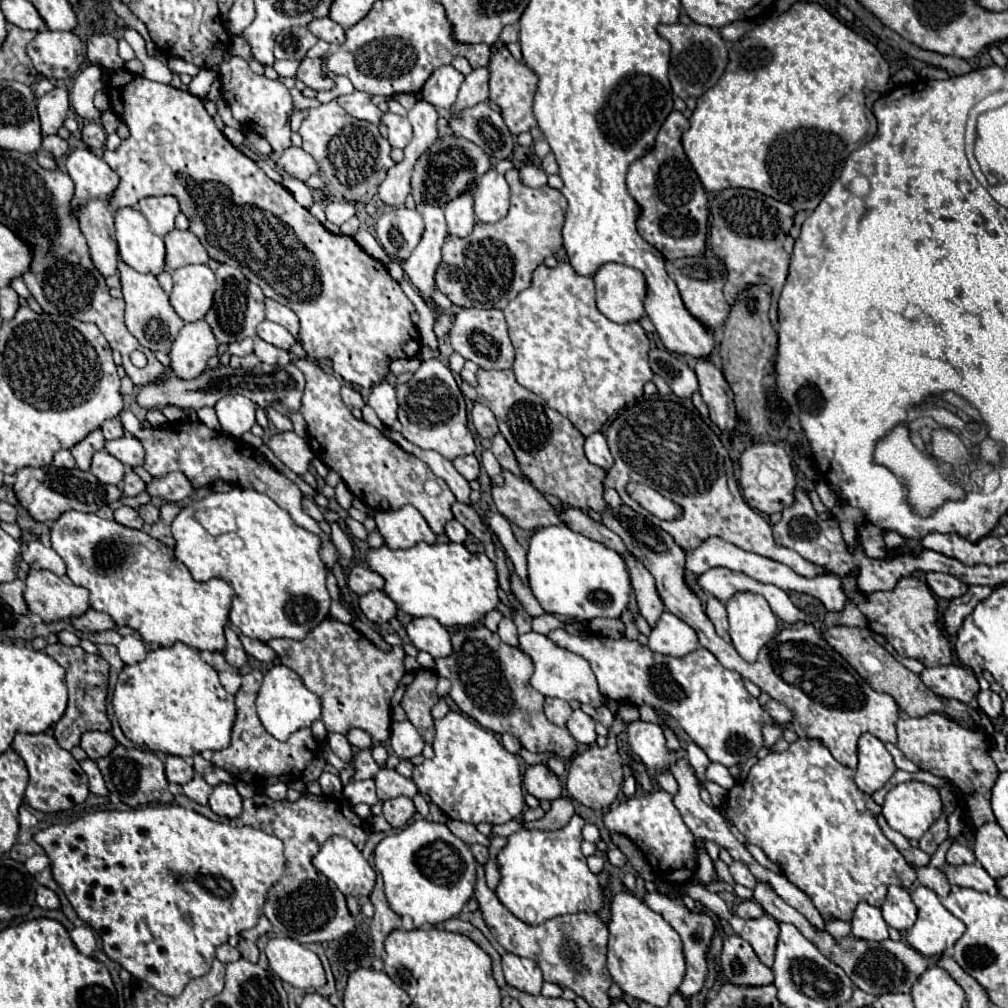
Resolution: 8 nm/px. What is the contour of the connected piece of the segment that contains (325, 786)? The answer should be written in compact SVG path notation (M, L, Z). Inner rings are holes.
M324 771L324 773L320 775L318 783L320 783L320 787L322 787L322 791L324 791L326 795L330 795L330 793L334 793L334 791L340 791L340 789L342 789L340 779L338 779L336 775L328 773L328 771Z

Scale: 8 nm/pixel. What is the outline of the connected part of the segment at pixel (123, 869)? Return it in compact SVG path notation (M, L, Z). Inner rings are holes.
M148 805L148 807L132 809L132 811L94 811L94 813L82 815L80 819L66 823L66 825L56 823L56 825L46 827L34 835L34 841L48 855L50 867L52 867L52 879L60 885L60 889L68 897L70 905L78 913L78 917L82 921L86 921L88 927L100 935L102 951L112 961L116 961L120 967L124 967L132 977L146 981L148 985L152 985L154 989L158 989L160 993L164 993L168 997L180 995L192 979L204 977L212 967L216 947L226 943L230 935L238 935L246 929L252 929L258 923L262 905L266 901L266 893L282 877L284 865L286 865L286 859L282 853L282 841L278 837L258 831L250 825L234 827L228 823L218 823L218 821L212 821L212 819L208 819L192 809L180 807L180 805Z

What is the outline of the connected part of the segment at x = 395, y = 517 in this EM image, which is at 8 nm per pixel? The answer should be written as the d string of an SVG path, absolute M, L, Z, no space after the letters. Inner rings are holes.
M404 505L398 511L376 511L374 519L386 545L392 549L410 549L420 541L436 543L436 535L426 519L412 505Z

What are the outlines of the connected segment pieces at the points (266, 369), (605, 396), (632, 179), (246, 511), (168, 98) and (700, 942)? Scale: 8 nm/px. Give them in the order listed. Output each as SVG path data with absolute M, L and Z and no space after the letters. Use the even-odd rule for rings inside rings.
M260 363L258 367L252 367L252 369L232 369L232 367L220 365L216 369L206 369L196 379L180 379L180 377L166 375L158 381L142 385L142 387L138 387L136 403L144 409L164 409L164 407L200 409L200 407L214 407L216 401L228 393L240 393L240 395L248 397L250 401L254 401L256 405L260 405L262 409L274 407L278 413L286 415L288 411L300 409L302 389L304 389L302 371L296 369L292 363L286 367Z
M560 261L554 269L548 269L544 265L540 265L536 271L534 271L534 279L532 279L532 285L528 289L524 289L514 301L508 303L508 307L504 309L504 317L506 317L506 323L508 323L508 331L510 331L510 339L512 339L512 345L516 349L516 359L514 359L514 377L516 381L526 387L528 391L536 393L538 397L542 397L554 411L558 411L562 417L566 417L584 437L600 431L606 423L606 419L610 415L614 415L620 407L624 407L626 403L634 403L642 397L642 387L646 381L652 379L652 369L648 365L648 349L650 349L650 341L646 345L646 331L642 329L642 325L638 321L632 321L632 323L624 323L624 325L618 325L618 323L612 323L610 319L606 319L602 313L598 313L596 305L594 305L594 281L592 277L578 277L578 273L574 273L574 269L570 269L570 265L566 265L566 261Z
M672 111L658 131L654 149L630 165L626 185L634 201L642 207L638 219L638 233L654 245L666 259L700 257L706 251L708 199L694 173L680 137L688 129L688 119L680 111Z
M234 487L234 489L230 489L228 493L210 493L210 495L204 497L204 499L192 501L188 507L184 507L184 509L176 515L176 519L172 521L172 537L174 537L174 541L176 541L174 555L176 555L178 561L182 561L182 563L188 567L188 571L190 571L192 577L194 577L194 581L210 581L210 579L218 577L218 579L224 579L224 581L234 589L234 599L232 599L232 609L230 609L230 623L236 625L244 635L248 635L248 637L252 637L252 639L258 639L258 641L268 641L268 639L274 639L274 637L284 637L284 639L302 641L302 637L306 637L306 633L308 633L310 629L314 629L314 625L322 623L322 621L328 617L332 599L330 599L328 589L326 589L326 567L324 567L324 563L322 563L322 559L320 559L320 553L318 553L318 549L320 549L320 539L318 539L314 533L310 533L310 531L306 531L306 529L294 525L292 517L290 517L284 509L280 509L268 495L258 493L258 491L254 491L254 489L240 489L240 487Z
M94 33L88 43L86 43L86 59L92 63L92 65L98 65L104 69L104 73L108 75L106 79L106 87L110 89L108 95L110 95L110 107L112 111L126 123L126 127L130 129L130 137L126 141L122 141L122 145L116 149L116 151L104 151L102 159L108 163L108 167L120 177L120 183L118 187L112 191L110 195L110 211L116 211L118 207L134 207L142 197L150 197L150 195L174 195L180 203L180 211L188 217L190 221L190 231L200 239L200 243L204 245L204 249L208 251L210 259L218 261L218 263L226 263L226 265L232 265L236 269L240 269L248 281L256 281L260 285L260 289L264 291L266 297L290 307L296 315L298 315L298 321L300 321L300 331L298 331L298 341L300 345L304 347L306 355L314 361L318 359L330 359L332 361L332 369L344 377L346 383L352 383L364 391L368 391L374 383L378 381L384 381L386 375L388 375L388 365L390 361L394 359L410 359L414 355L418 355L420 351L420 333L418 329L414 327L412 319L410 319L410 313L414 313L414 305L412 301L404 295L404 291L400 289L400 285L390 277L390 273L386 271L386 267L376 261L374 257L370 257L368 253L364 253L356 241L352 237L346 237L346 235L332 235L328 229L324 229L324 225L320 221L316 221L308 209L304 209L302 205L298 205L292 195L282 189L276 181L272 181L250 157L246 157L244 153L240 153L224 135L222 131L216 127L214 119L206 113L204 109L204 103L202 99L198 99L196 95L190 95L188 91L182 91L182 89L176 89L172 85L162 85L162 83L156 83L156 81L150 81L142 75L136 75L136 73L130 73L130 71L124 71L124 61L120 59L118 55L118 43L112 35L108 33Z
M656 891L646 893L644 903L646 903L652 911L660 913L660 915L668 921L668 925L680 935L680 939L682 939L682 943L684 943L684 957L686 957L686 963L688 963L688 971L686 971L686 977L684 977L684 981L682 981L682 985L680 985L680 993L682 993L684 997L696 995L696 993L702 989L704 979L706 979L706 975L708 975L706 953L708 953L708 947L710 947L712 937L714 937L714 921L712 921L712 917L698 915L698 913L690 911L680 899L670 899L670 897L660 895L660 893L656 893Z

